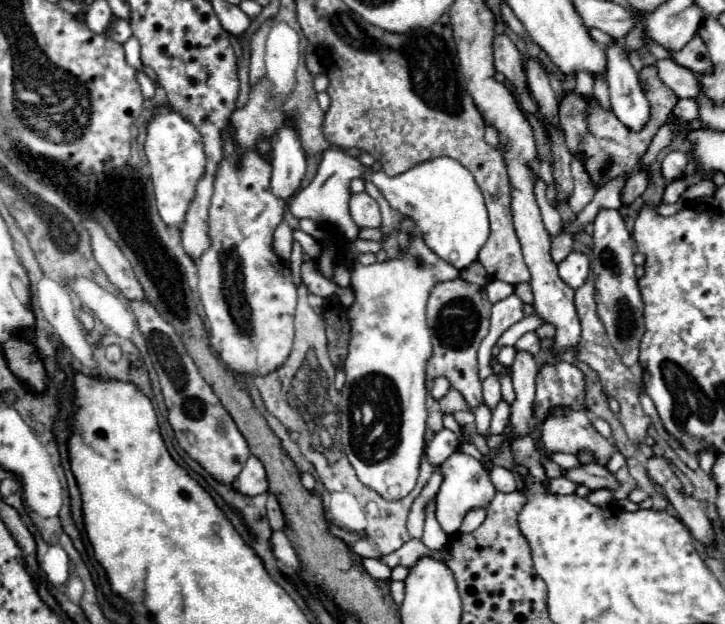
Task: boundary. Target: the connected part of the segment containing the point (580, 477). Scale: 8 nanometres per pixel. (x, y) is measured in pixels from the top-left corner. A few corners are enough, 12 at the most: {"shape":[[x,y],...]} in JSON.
{"shape":[[600,464],[564,470],[572,482],[590,490],[618,488],[614,476]]}

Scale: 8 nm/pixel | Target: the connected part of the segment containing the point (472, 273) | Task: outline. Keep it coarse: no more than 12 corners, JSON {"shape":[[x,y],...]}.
{"shape":[[480,262],[460,272],[470,284],[478,284],[484,288],[488,284],[488,274]]}

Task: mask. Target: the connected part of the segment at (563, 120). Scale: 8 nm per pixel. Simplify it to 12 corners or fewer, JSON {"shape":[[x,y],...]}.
{"shape":[[644,66],[650,118],[632,132],[576,90],[558,128],[596,188],[622,176],[622,204],[648,188],[642,166],[676,94]]}

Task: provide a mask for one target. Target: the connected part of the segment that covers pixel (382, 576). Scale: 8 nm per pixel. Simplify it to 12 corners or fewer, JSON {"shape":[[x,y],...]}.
{"shape":[[376,558],[360,564],[376,580],[388,580],[390,568]]}

